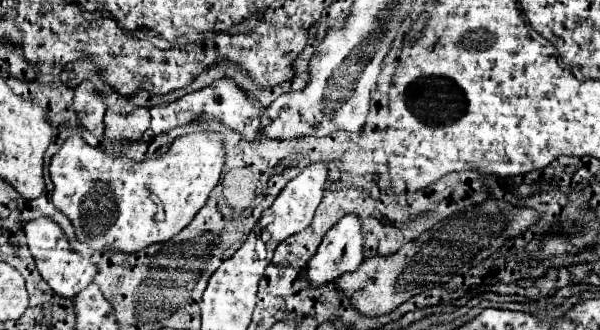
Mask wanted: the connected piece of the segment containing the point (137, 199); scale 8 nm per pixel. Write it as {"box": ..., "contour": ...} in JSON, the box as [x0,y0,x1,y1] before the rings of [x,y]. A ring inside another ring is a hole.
{"box":[49,132,223,254],"contour":[[[193,132],[189,136],[177,138],[171,148],[147,162],[131,162],[127,158],[113,158],[105,150],[91,148],[81,136],[71,136],[65,140],[61,150],[51,158],[49,176],[53,180],[53,204],[61,210],[73,224],[79,242],[85,242],[93,250],[117,250],[125,254],[137,254],[143,248],[167,242],[177,236],[205,206],[209,192],[217,186],[223,170],[223,146],[213,132]]]}

